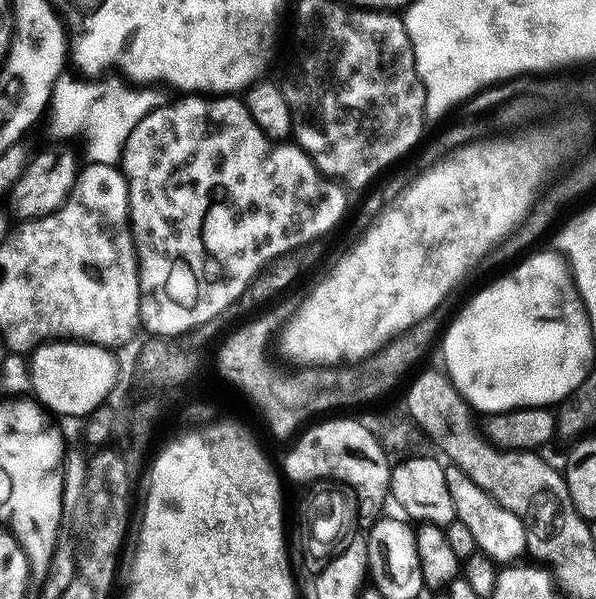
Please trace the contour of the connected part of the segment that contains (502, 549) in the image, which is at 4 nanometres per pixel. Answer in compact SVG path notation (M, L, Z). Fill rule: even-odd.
M451 465L445 473L445 485L449 485L449 497L453 497L455 506L455 518L461 521L461 525L467 526L477 537L477 545L482 554L494 559L496 564L510 565L520 558L519 554L527 551L527 530L509 509L505 509L489 493L485 493L477 485L477 481L471 481L461 473L461 469Z

